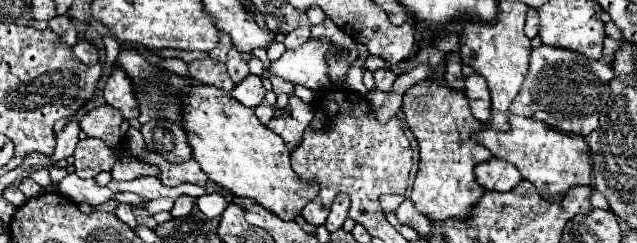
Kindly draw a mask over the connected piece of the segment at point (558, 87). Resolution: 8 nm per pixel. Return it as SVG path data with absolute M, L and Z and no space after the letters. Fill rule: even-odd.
M607 37L603 47L603 57L597 61L585 59L581 53L569 49L557 49L541 45L531 51L531 67L527 79L521 87L521 95L513 101L513 113L523 117L533 117L545 121L547 125L577 133L589 135L599 127L599 113L609 99L609 81L613 79L613 53L619 49L619 41Z

